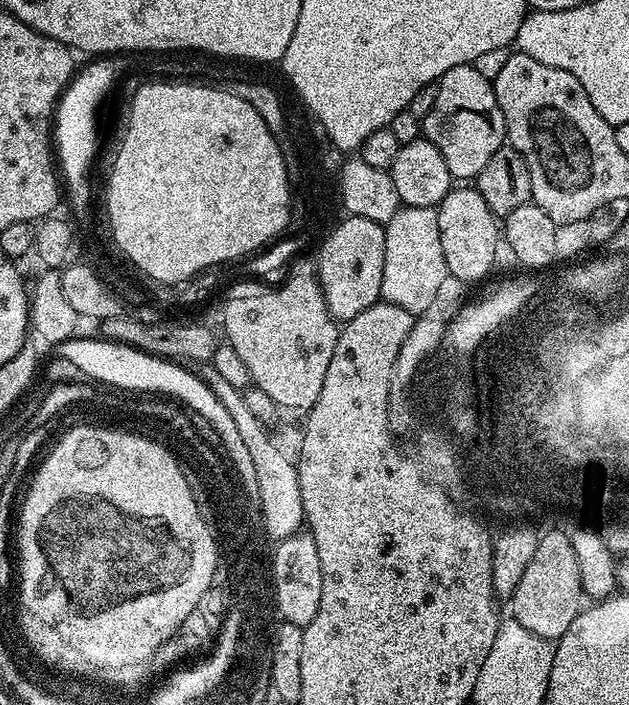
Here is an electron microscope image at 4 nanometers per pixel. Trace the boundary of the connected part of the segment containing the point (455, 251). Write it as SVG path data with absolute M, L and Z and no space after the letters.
M454 186L442 198L436 213L447 275L464 284L479 285L487 281L496 264L496 251L502 248L502 228L490 206L486 206L486 198L474 186Z

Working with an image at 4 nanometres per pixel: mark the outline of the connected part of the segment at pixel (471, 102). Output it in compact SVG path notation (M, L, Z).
M463 64L446 70L446 74L438 81L436 106L431 116L427 117L422 124L423 139L429 140L438 150L438 154L446 158L446 170L450 170L452 179L456 182L475 181L482 166L486 166L486 162L490 162L490 158L494 158L496 151L506 144L502 110L494 98L491 79L487 75L484 77L478 69L476 64Z

